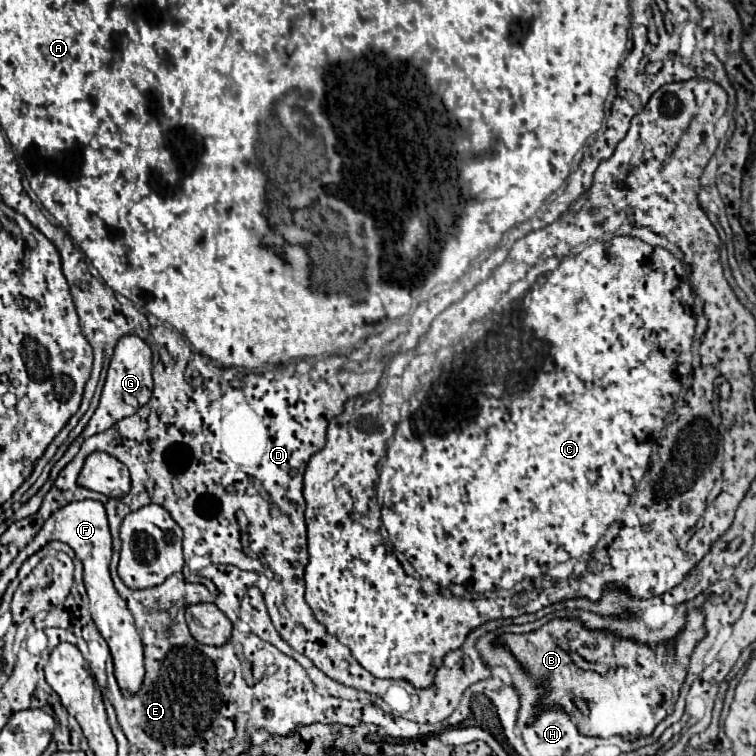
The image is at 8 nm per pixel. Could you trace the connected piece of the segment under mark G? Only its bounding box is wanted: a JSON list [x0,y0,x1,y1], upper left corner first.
[74,336,152,444]

